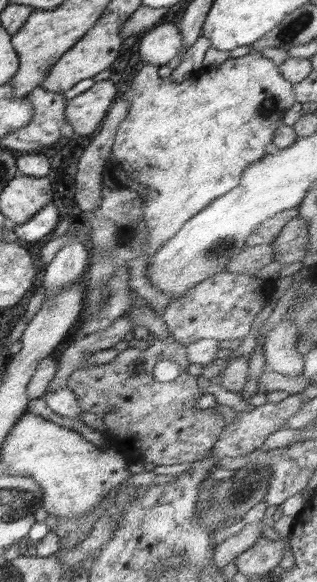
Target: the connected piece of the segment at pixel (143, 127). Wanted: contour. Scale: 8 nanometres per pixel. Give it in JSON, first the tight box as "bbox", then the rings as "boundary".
{"bbox":[80,52,296,323],"boundary":[[[250,52],[248,55],[231,58],[229,57],[225,62],[213,70],[203,69],[201,72],[197,72],[194,76],[189,77],[185,82],[176,82],[170,79],[170,77],[162,78],[159,76],[159,67],[151,64],[145,64],[143,70],[137,74],[134,81],[130,84],[130,89],[122,96],[123,100],[129,103],[128,115],[121,121],[120,127],[118,128],[115,142],[113,143],[111,153],[109,154],[109,161],[113,162],[113,166],[117,164],[121,170],[127,172],[127,176],[131,177],[140,184],[149,186],[149,192],[147,199],[143,201],[139,195],[139,203],[142,204],[142,222],[134,224],[133,227],[129,227],[131,232],[127,234],[127,240],[125,240],[125,234],[120,229],[125,226],[116,224],[116,241],[113,248],[110,250],[100,250],[100,252],[91,252],[91,258],[89,260],[88,269],[81,278],[81,290],[83,290],[83,312],[80,316],[82,323],[87,322],[89,318],[93,320],[93,316],[97,316],[97,312],[105,306],[105,302],[109,300],[109,291],[107,291],[107,284],[109,280],[115,278],[115,272],[121,270],[121,268],[129,268],[129,262],[133,260],[133,257],[140,255],[143,251],[148,256],[147,260],[151,261],[152,254],[159,248],[162,247],[169,239],[172,239],[179,229],[184,224],[193,218],[198,212],[201,212],[208,204],[211,204],[217,197],[223,196],[226,192],[231,192],[235,188],[242,177],[243,171],[254,162],[261,160],[269,151],[273,145],[273,137],[277,127],[282,124],[283,116],[285,112],[292,106],[296,101],[294,95],[294,83],[285,80],[279,68],[275,62],[265,58],[260,52]]]}

